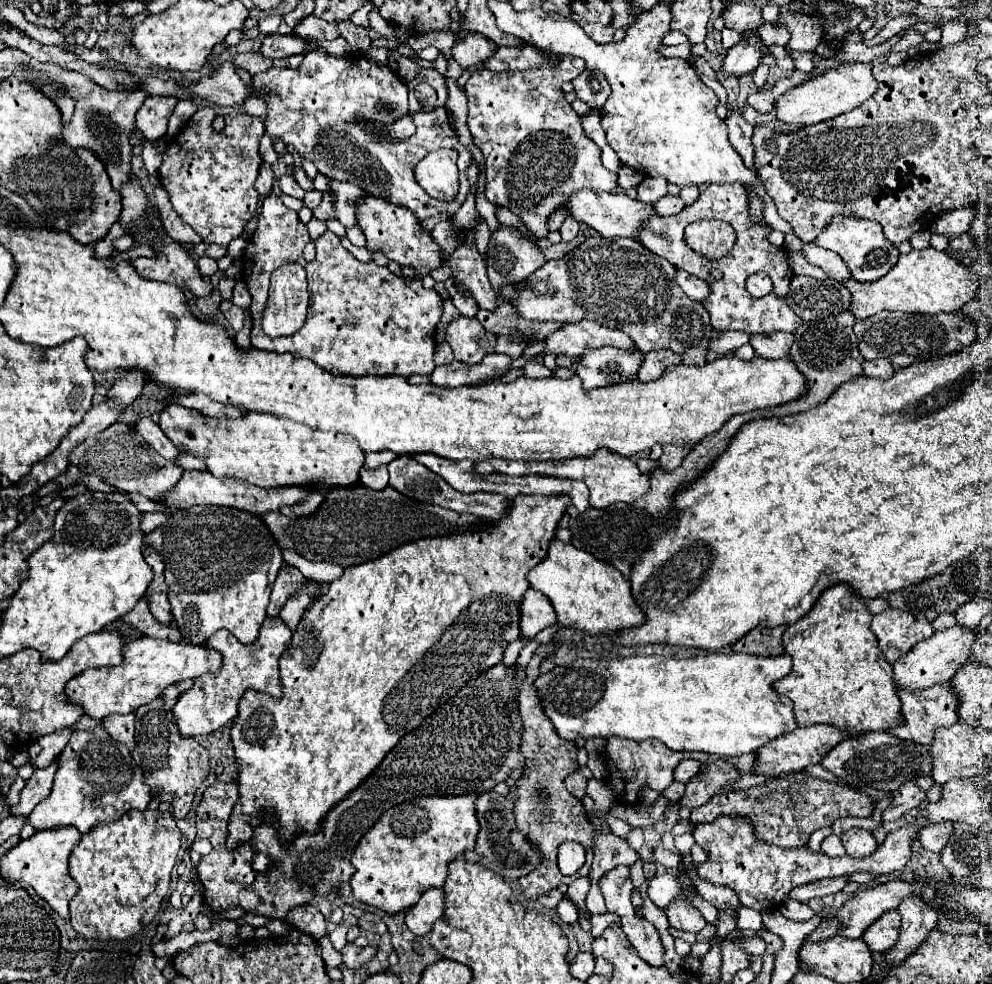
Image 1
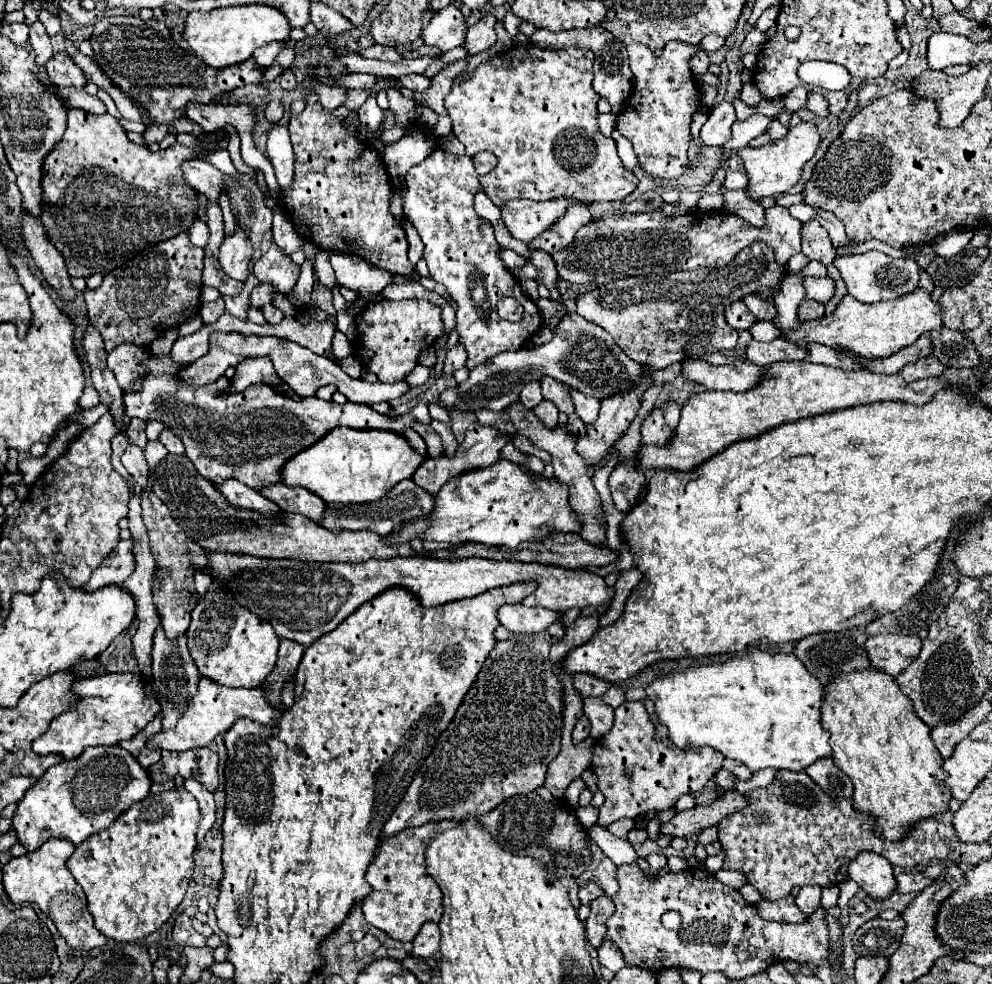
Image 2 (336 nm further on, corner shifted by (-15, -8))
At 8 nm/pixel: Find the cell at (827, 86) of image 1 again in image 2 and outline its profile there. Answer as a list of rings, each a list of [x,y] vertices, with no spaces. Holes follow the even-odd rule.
[[[802,122],[798,126],[792,126],[786,138],[778,142],[770,142],[760,148],[748,148],[748,146],[738,148],[736,154],[742,158],[742,164],[748,176],[748,186],[746,186],[748,198],[762,200],[764,196],[778,196],[778,194],[784,194],[788,188],[792,188],[800,180],[802,166],[814,156],[818,144],[820,144],[818,128],[812,122]]]

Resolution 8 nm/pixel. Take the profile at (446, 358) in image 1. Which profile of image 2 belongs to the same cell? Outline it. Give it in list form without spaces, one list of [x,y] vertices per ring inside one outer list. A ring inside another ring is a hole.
[[[456,344],[448,354],[446,354],[446,360],[444,360],[444,374],[452,374],[456,368],[464,366],[466,364],[466,350],[462,344]]]

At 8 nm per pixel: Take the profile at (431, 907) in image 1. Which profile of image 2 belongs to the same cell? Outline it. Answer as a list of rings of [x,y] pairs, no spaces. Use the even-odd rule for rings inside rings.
[[[426,922],[418,936],[412,940],[410,956],[414,958],[440,958],[440,928],[434,922]]]

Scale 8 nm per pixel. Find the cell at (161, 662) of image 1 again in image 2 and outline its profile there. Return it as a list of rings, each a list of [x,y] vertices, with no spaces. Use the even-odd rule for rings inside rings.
[[[104,674],[88,678],[88,718],[76,712],[76,706],[66,710],[66,718],[54,718],[50,728],[32,742],[36,754],[58,754],[64,760],[78,758],[86,746],[114,746],[136,736],[160,712],[154,696],[146,696],[144,678],[136,674]]]

